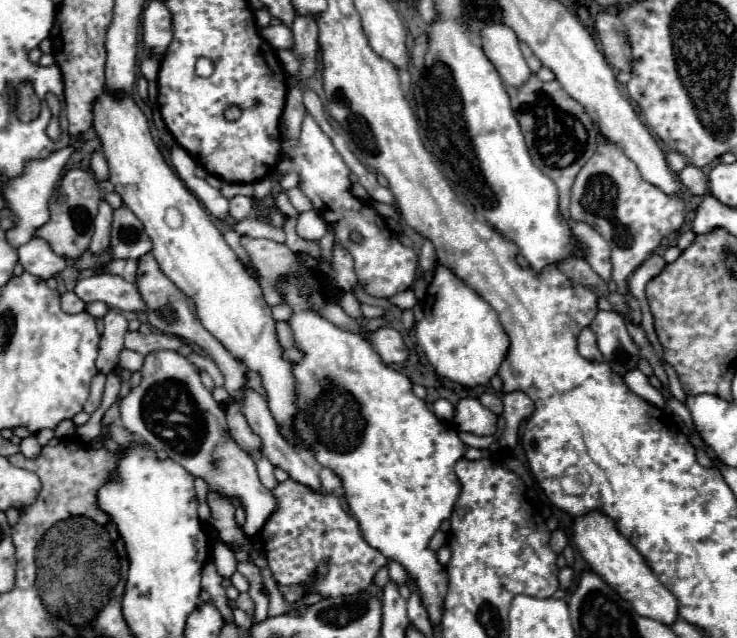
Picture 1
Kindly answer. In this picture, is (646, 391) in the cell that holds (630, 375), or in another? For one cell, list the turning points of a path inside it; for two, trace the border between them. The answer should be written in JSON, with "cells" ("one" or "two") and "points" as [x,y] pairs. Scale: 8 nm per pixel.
{"cells":"one","points":[[635,386]]}

